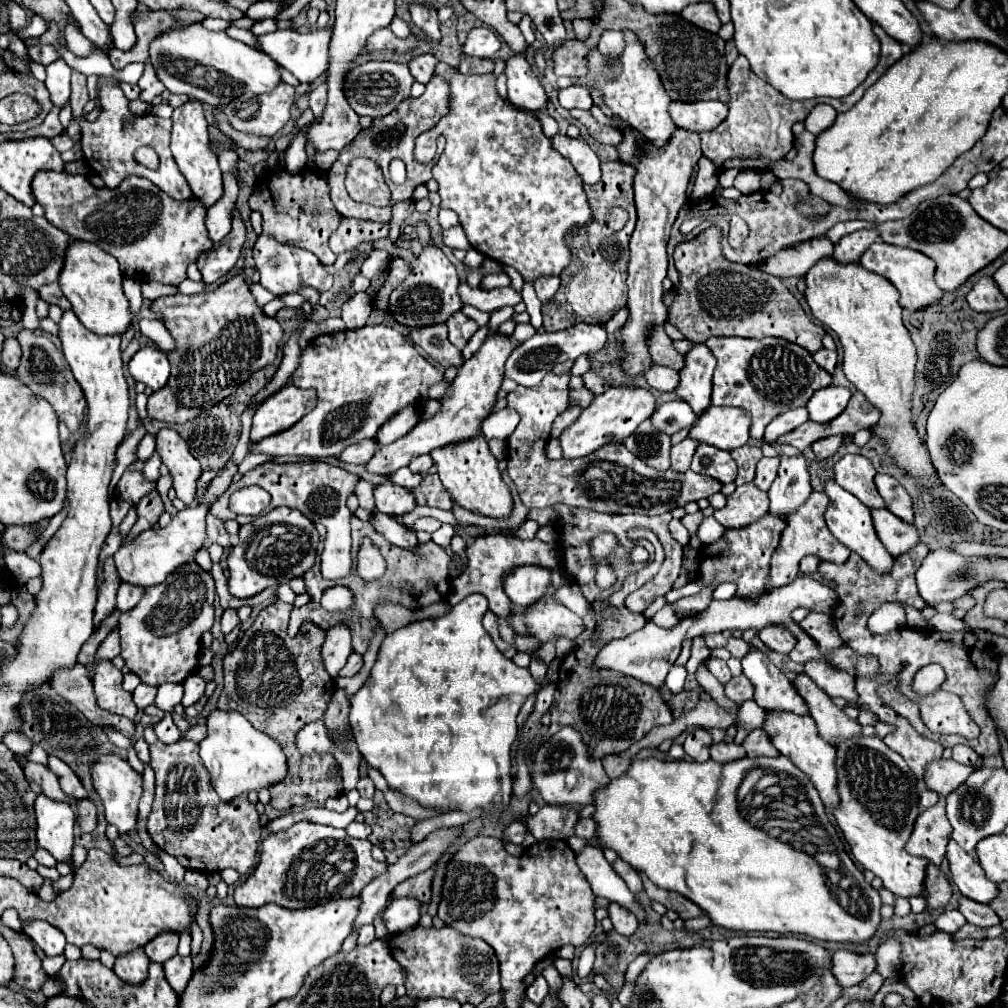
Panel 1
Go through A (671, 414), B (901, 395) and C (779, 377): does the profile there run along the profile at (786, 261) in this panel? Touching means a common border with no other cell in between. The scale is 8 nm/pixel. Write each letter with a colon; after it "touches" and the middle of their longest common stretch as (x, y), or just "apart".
A: apart
B: touches (815, 264)
C: apart

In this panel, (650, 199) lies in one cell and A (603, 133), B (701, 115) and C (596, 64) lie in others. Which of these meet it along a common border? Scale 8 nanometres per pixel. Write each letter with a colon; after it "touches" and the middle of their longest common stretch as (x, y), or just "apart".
A: touches (622, 140)
B: touches (688, 130)
C: touches (649, 140)

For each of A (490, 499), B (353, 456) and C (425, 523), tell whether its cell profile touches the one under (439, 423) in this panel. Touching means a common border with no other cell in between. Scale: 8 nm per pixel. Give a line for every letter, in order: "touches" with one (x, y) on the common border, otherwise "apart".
A: touches (456, 442)
B: touches (372, 456)
C: apart

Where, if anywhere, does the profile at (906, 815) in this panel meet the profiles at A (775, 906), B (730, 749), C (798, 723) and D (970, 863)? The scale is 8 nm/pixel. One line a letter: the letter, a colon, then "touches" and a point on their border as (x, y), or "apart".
A: touches (841, 834)
B: apart
C: touches (837, 779)
D: apart

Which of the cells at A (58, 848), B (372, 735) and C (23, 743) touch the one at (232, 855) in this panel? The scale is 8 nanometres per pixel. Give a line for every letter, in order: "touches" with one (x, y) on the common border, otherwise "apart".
A: apart
B: apart
C: apart

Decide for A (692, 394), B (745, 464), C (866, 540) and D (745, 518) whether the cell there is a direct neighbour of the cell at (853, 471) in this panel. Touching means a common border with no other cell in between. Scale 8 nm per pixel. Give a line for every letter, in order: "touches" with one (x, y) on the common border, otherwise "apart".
A: apart
B: apart
C: touches (851, 494)
D: apart

